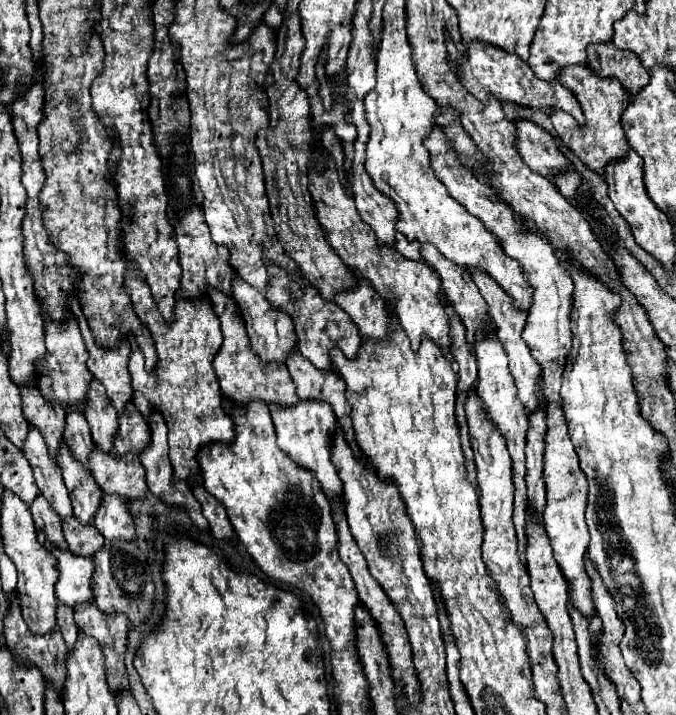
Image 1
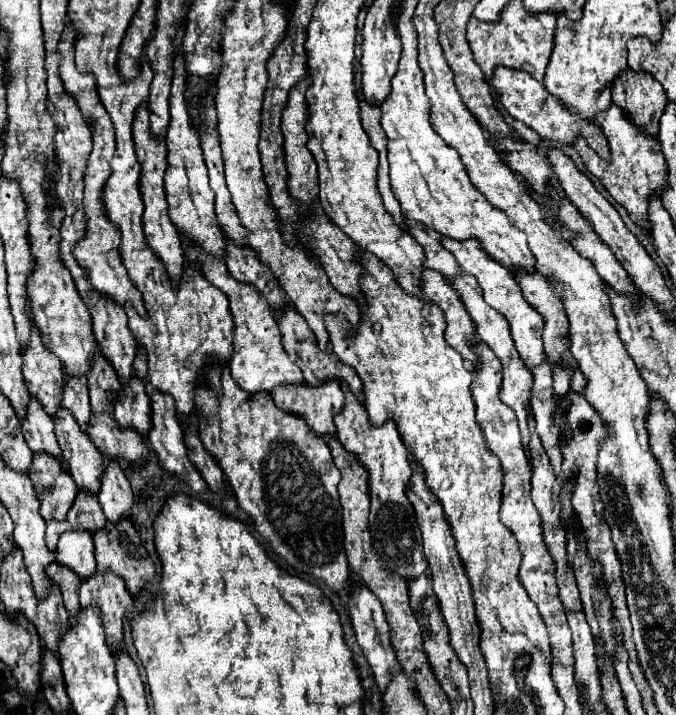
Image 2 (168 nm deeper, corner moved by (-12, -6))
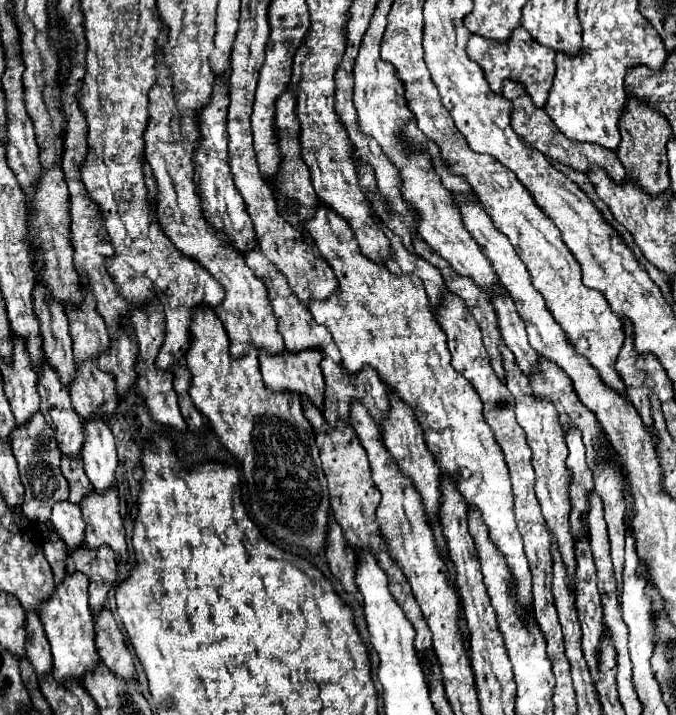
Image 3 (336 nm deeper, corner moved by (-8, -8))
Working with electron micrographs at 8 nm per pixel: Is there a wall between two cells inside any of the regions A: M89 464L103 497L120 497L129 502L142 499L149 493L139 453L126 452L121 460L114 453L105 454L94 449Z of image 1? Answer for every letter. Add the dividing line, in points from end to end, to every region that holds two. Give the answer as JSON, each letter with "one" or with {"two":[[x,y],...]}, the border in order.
{"A":"one"}

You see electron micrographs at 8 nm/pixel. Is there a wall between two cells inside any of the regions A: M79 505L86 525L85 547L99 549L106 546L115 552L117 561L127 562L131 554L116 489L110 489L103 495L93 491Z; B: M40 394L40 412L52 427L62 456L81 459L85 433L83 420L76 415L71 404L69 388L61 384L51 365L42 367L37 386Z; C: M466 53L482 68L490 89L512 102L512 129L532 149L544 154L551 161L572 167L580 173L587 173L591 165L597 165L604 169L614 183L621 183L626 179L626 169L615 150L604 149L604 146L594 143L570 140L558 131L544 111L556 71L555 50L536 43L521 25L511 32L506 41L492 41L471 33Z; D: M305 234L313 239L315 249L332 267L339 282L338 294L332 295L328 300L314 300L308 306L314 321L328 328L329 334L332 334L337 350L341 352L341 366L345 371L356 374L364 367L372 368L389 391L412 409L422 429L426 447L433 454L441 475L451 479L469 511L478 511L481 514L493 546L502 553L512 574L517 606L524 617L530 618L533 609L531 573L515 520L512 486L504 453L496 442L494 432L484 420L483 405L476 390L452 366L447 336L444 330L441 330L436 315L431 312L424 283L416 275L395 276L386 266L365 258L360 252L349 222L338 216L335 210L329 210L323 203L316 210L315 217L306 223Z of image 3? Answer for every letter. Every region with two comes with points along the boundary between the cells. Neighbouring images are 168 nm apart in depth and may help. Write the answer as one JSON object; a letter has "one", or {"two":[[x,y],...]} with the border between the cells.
{"A":"one","B":"one","C":{"two":[[502,94],[502,83],[507,78],[512,79],[519,82],[531,101],[542,108]]},"D":"one"}

